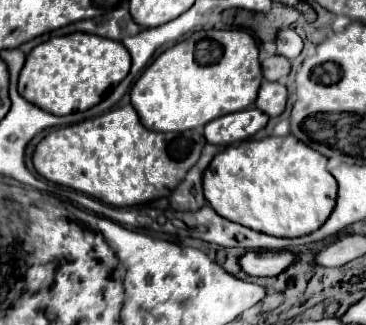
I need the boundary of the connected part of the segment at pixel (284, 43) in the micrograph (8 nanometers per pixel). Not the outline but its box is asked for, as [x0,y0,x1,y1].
[275,29,303,59]

